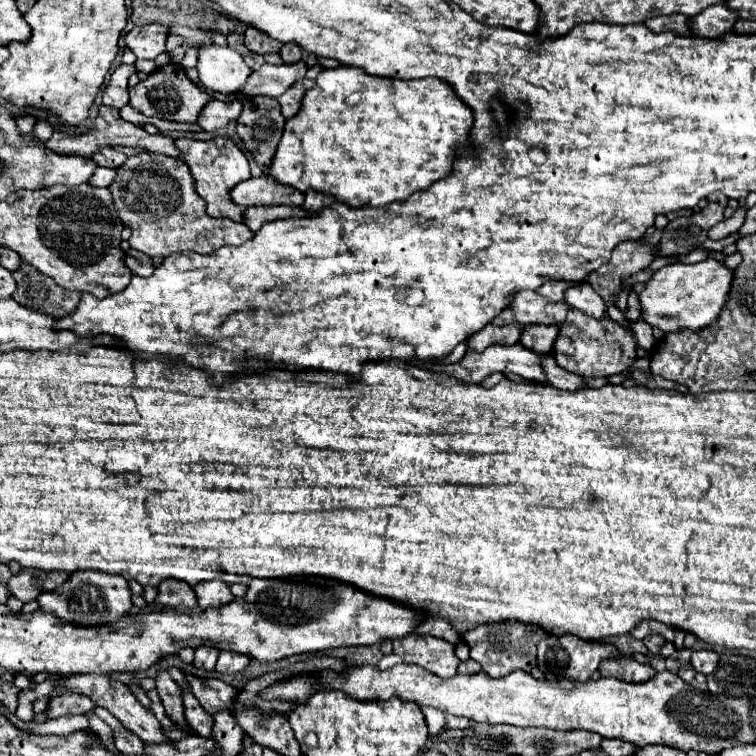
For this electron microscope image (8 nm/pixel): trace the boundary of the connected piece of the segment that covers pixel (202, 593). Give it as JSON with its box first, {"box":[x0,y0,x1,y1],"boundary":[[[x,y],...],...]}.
{"box":[193,579,235,609],"boundary":[[[221,579],[201,581],[193,589],[195,589],[195,595],[197,595],[197,601],[199,601],[201,609],[221,607],[221,605],[231,603],[231,599],[235,599],[233,593],[231,593],[231,589],[229,589],[229,585],[223,583]]]}

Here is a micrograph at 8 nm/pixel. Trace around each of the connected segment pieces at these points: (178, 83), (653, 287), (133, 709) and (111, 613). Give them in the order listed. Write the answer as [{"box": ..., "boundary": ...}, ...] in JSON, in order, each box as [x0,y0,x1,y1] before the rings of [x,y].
[{"box":[129,65,213,123],"boundary":[[[165,65],[155,69],[145,81],[139,81],[135,87],[129,87],[129,105],[147,117],[159,117],[167,121],[195,123],[201,107],[213,97],[199,89],[183,71],[181,65]]]},{"box":[639,259,731,333],"boundary":[[[705,259],[695,265],[673,263],[655,271],[645,289],[639,293],[641,319],[653,327],[659,327],[663,333],[669,331],[699,331],[713,323],[723,309],[723,299],[727,297],[727,287],[731,285],[731,275],[723,263],[715,259]]]},{"box":[59,675,167,743],"boundary":[[[67,675],[67,677],[63,677],[59,681],[59,693],[81,693],[81,695],[87,695],[95,705],[105,707],[115,719],[119,719],[121,725],[125,729],[129,729],[131,733],[135,733],[143,743],[161,743],[161,741],[167,741],[163,737],[163,733],[161,733],[161,725],[155,719],[153,711],[145,709],[135,699],[135,695],[131,693],[131,689],[127,685],[111,679],[109,675]]]},{"box":[39,571,131,625],"boundary":[[[77,571],[69,575],[69,579],[57,587],[55,591],[39,595],[39,605],[43,611],[55,613],[69,623],[79,625],[95,625],[95,623],[111,623],[121,619],[131,609],[131,591],[127,581],[121,575],[97,573],[97,571]]]}]

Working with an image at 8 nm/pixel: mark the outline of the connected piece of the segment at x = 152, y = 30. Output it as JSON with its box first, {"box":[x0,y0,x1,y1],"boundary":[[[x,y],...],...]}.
{"box":[125,23,167,59],"boundary":[[[157,23],[133,27],[131,31],[125,33],[125,45],[139,59],[155,59],[157,55],[165,53],[165,39],[167,39],[167,29]]]}

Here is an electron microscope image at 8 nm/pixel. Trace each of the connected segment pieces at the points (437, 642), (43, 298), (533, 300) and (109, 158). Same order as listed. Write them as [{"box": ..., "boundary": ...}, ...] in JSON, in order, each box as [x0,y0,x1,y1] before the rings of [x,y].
[{"box":[377,635,459,677],"boundary":[[[407,635],[393,641],[393,653],[385,655],[377,669],[385,671],[399,663],[415,663],[439,677],[453,677],[457,673],[459,659],[453,653],[453,643],[431,635]]]},{"box":[11,263,79,319],"boundary":[[[21,263],[21,267],[11,275],[17,281],[13,299],[31,311],[41,311],[59,319],[75,311],[79,303],[79,291],[67,291],[59,287],[51,277],[39,273],[29,263]]]},{"box":[511,291,571,325],"boundary":[[[519,291],[511,309],[521,325],[559,325],[571,305],[565,301],[549,301],[537,291]]]},{"box":[91,147,127,169],"boundary":[[[103,147],[103,149],[95,151],[95,153],[91,155],[91,159],[93,159],[99,167],[117,169],[117,167],[121,167],[121,165],[123,165],[123,161],[125,161],[127,157],[125,157],[123,153],[119,153],[117,149],[113,149],[113,147]]]}]

